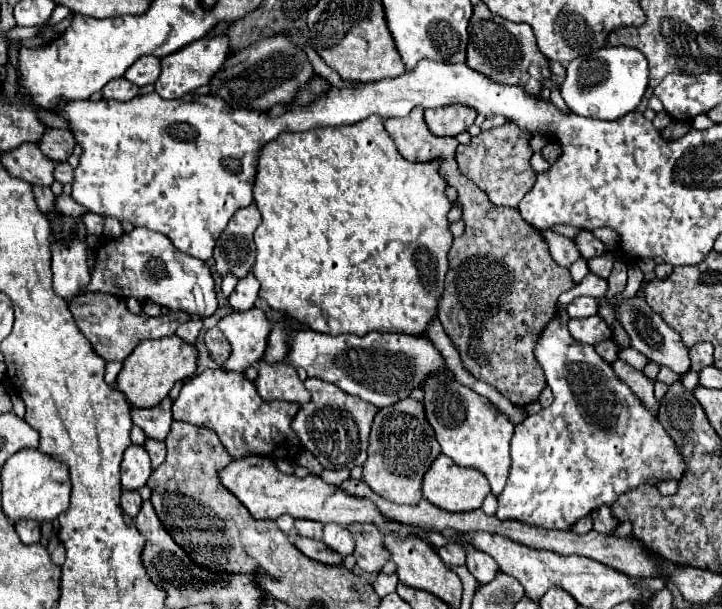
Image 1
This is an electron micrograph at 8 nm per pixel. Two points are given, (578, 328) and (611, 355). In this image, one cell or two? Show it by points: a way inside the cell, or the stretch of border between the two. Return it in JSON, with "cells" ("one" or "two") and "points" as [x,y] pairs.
{"cells":"two","points":[[594,346],[597,345],[597,343],[602,343],[603,341],[606,341],[607,339],[611,338]]}

